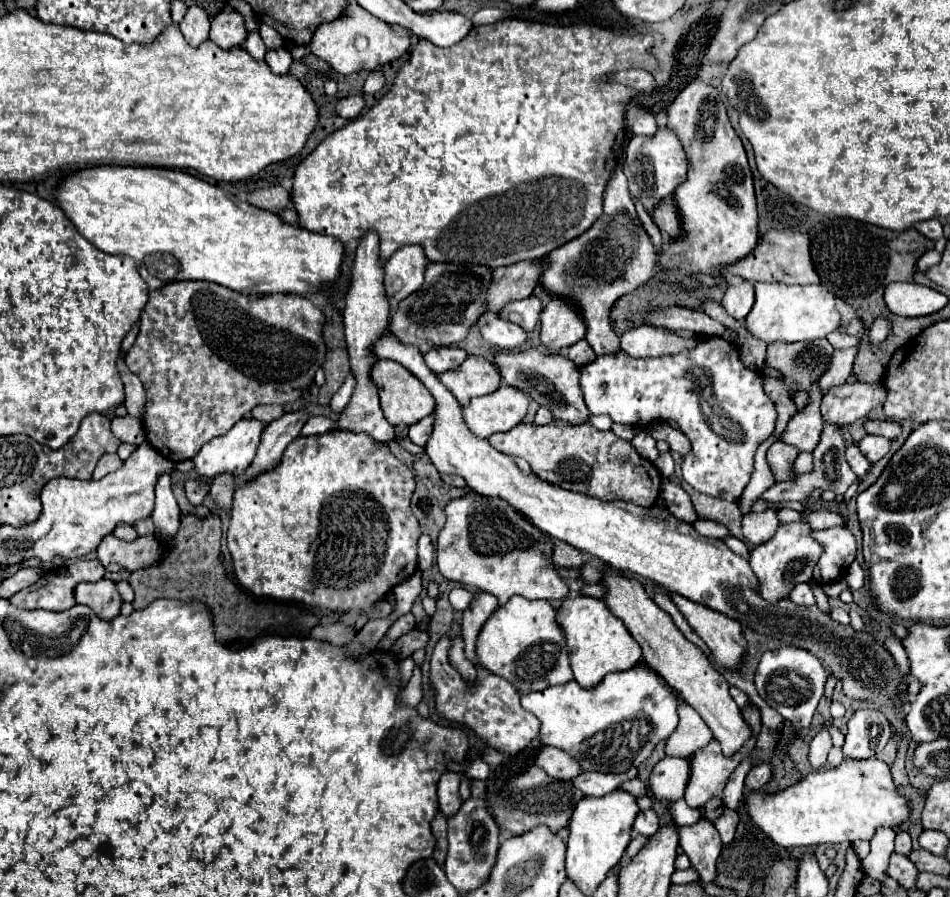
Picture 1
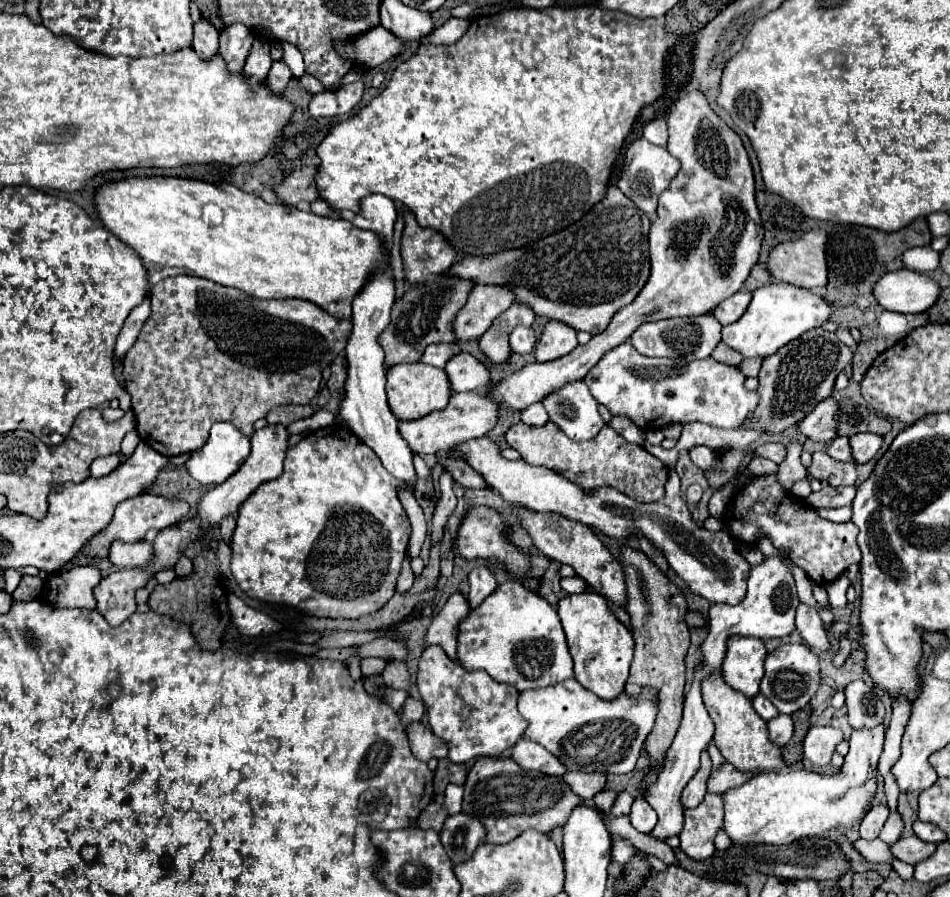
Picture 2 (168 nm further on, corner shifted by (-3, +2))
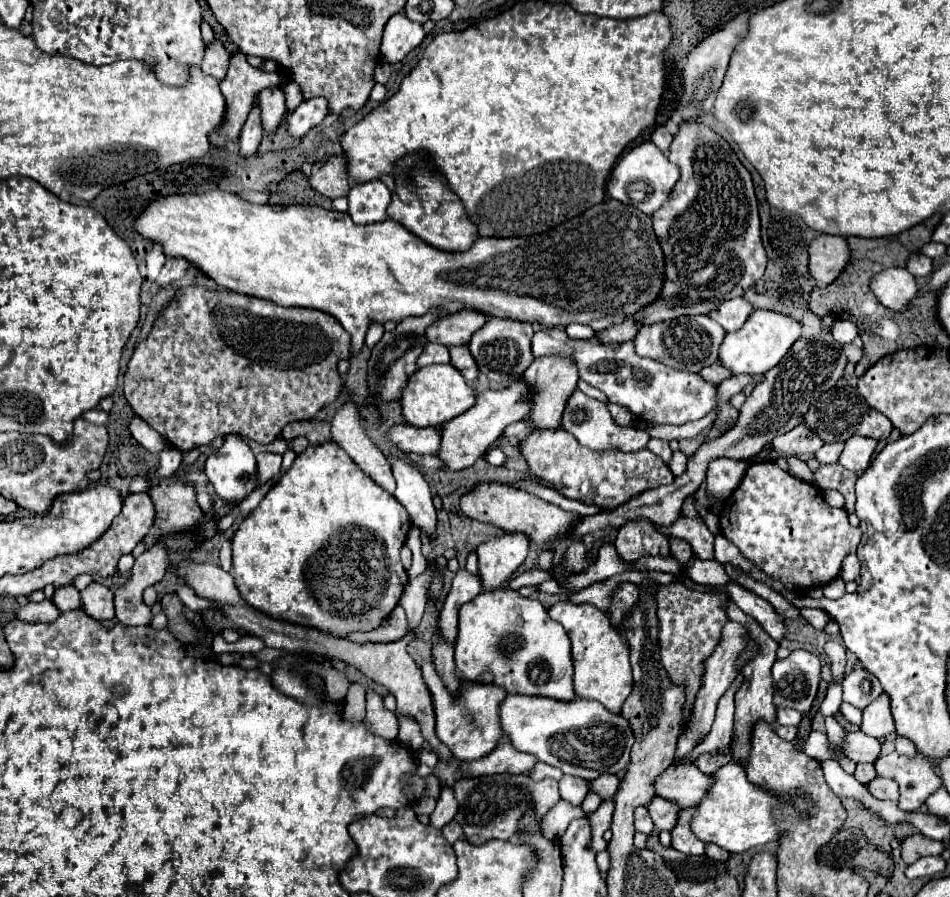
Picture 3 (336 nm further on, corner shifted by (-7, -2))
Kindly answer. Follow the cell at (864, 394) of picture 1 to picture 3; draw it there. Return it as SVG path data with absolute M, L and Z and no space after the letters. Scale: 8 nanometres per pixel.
M799 424L795 426L793 430L789 430L787 434L783 436L777 436L771 446L779 452L785 452L785 454L815 454L825 442L819 440L819 436L815 436L815 432L811 432L811 428L807 428L807 424Z

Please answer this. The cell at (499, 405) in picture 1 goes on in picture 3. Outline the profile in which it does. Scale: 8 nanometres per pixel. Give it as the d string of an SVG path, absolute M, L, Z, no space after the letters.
M399 424L391 428L391 442L401 452L435 454L439 452L439 428L415 428L411 424Z

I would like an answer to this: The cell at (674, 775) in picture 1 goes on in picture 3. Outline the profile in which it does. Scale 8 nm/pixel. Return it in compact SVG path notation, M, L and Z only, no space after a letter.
M729 620L723 626L723 640L719 642L719 648L711 656L707 656L707 660L705 660L703 684L701 684L697 696L695 696L695 702L693 702L693 708L691 708L691 716L685 722L685 730L679 736L677 754L675 754L675 762L677 764L685 764L685 760L691 756L695 746L699 746L707 738L707 734L711 732L711 726L713 726L713 720L715 720L717 702L727 692L727 688L735 682L735 678L739 676L739 670L735 668L735 660L739 658L739 652L743 652L743 648L747 646L747 636L749 636L749 630L747 630L745 624Z

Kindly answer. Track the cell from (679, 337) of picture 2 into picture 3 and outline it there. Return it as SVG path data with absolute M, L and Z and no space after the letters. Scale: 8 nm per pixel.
M681 316L667 322L657 322L651 326L643 326L641 332L635 336L633 344L639 356L657 360L665 366L689 372L701 372L705 366L717 362L719 358L719 344L723 342L725 332L711 320L709 316Z

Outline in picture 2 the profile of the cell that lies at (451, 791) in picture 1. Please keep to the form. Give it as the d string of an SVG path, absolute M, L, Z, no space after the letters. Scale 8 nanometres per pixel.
M427 646L419 658L417 688L427 708L429 726L449 748L449 760L463 764L479 756L503 756L527 728L517 712L519 692L511 684L491 680L487 672L467 672L459 662L447 658L443 648Z

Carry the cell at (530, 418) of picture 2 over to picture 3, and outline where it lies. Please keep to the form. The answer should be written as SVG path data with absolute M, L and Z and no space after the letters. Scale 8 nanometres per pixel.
M527 418L525 420L519 420L515 424L509 424L503 432L503 438L517 438L517 440L523 440L527 438L529 432L527 432Z

